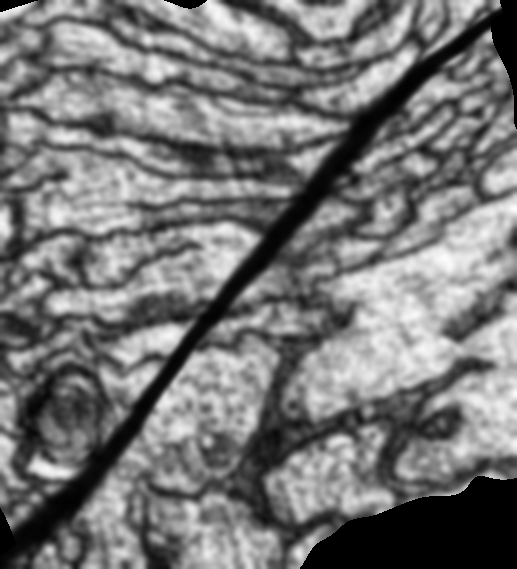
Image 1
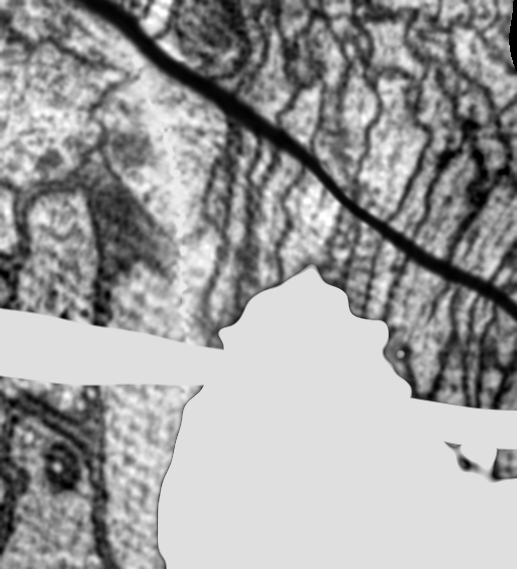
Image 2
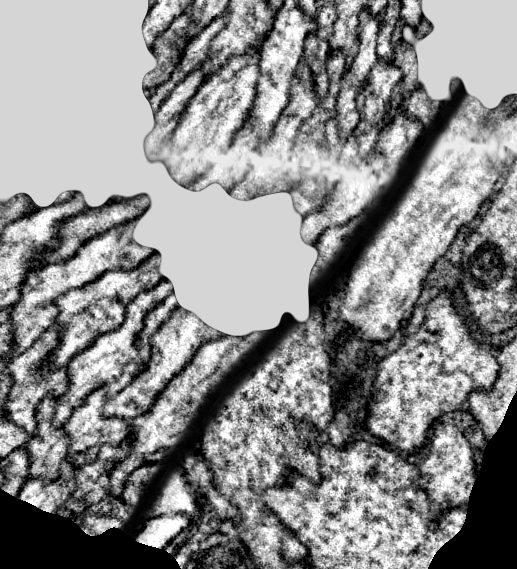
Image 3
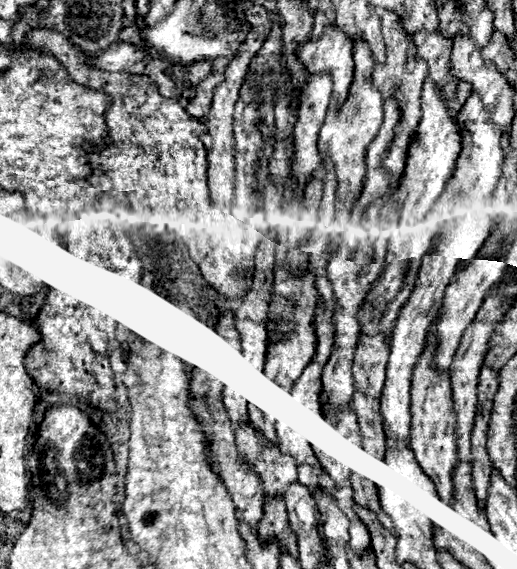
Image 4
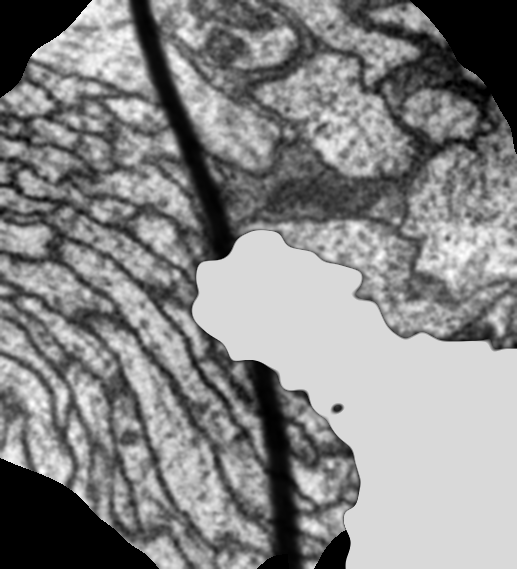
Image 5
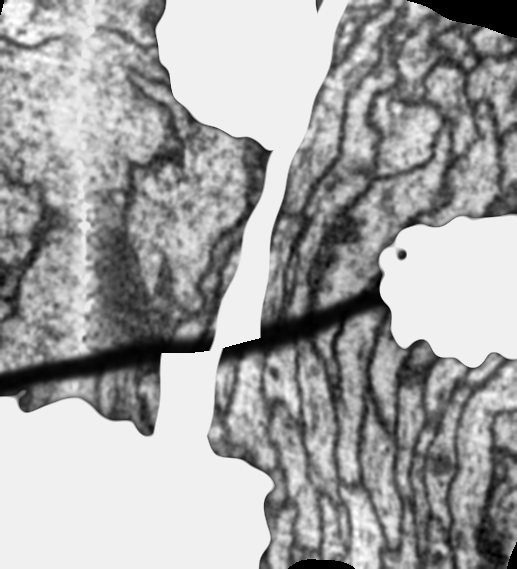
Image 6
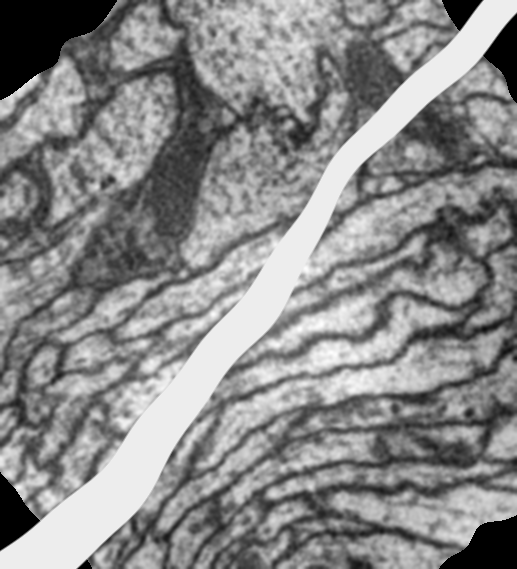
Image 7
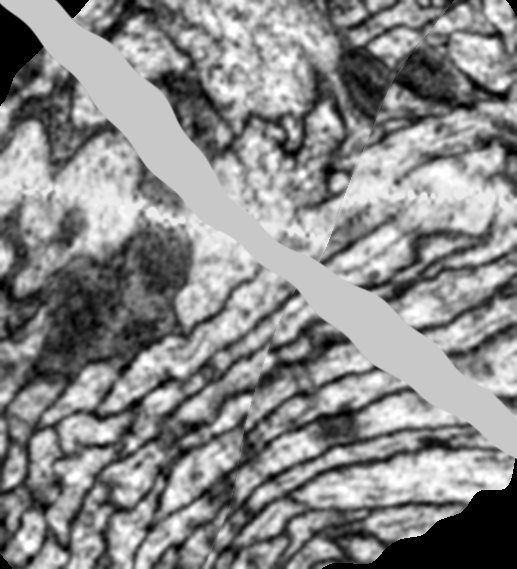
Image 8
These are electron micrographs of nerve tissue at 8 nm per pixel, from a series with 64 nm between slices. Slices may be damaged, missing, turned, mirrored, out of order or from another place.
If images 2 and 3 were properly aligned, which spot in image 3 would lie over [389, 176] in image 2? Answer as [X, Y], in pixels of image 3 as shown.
[98, 302]

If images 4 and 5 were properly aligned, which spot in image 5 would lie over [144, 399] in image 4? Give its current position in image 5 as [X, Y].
[244, 126]

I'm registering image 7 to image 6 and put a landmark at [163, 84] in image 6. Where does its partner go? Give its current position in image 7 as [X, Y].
[339, 64]

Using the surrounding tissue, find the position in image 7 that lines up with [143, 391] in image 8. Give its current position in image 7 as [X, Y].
[144, 329]

